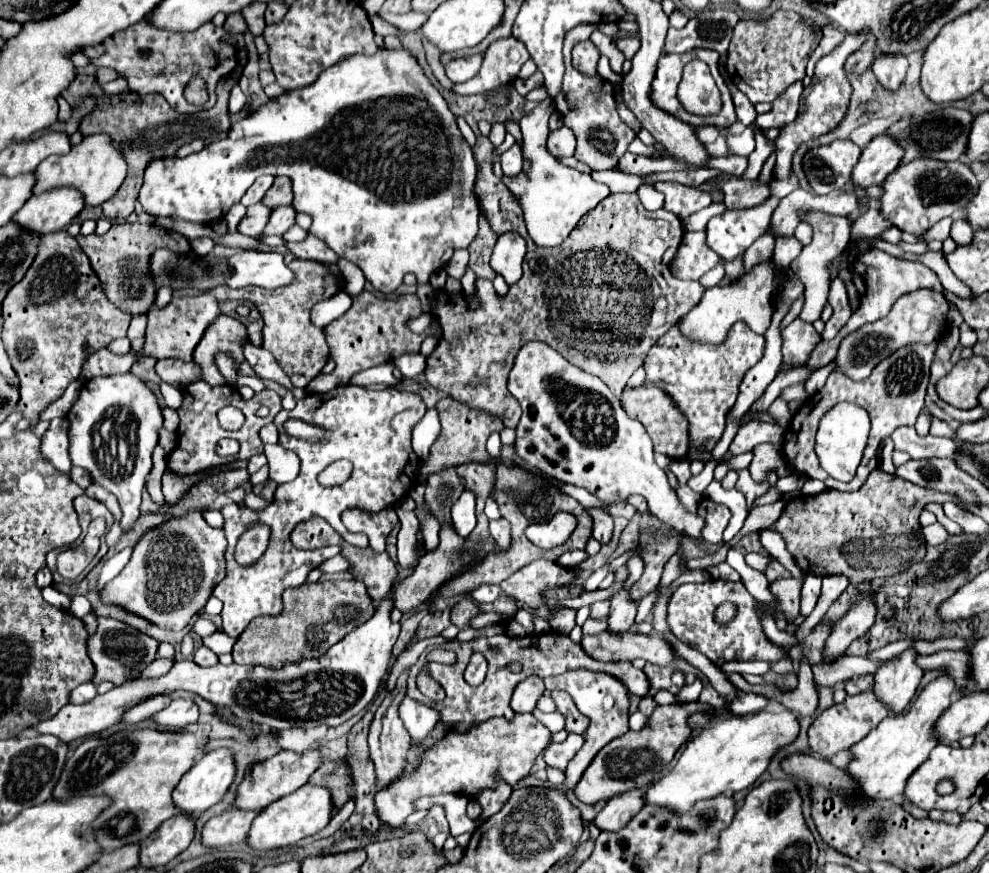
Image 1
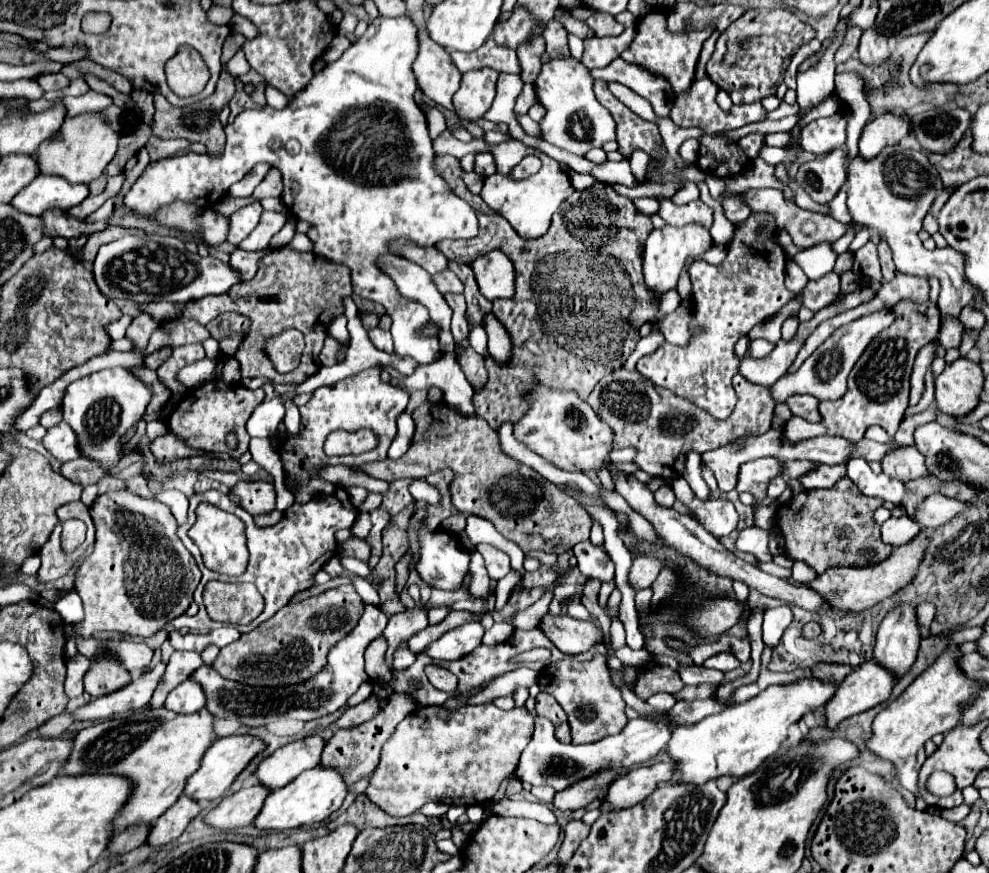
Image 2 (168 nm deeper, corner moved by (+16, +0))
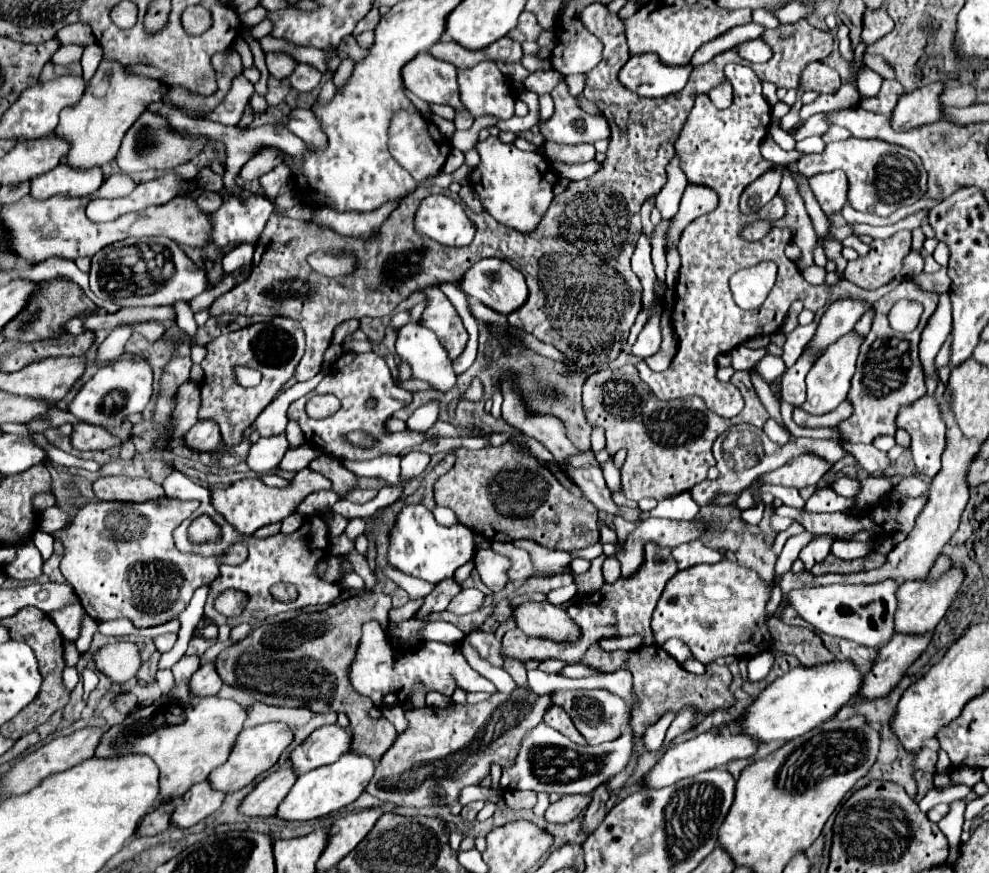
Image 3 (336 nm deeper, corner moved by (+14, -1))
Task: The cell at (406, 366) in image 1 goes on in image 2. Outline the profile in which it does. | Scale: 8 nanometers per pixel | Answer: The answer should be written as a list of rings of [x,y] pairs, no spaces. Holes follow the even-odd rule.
[[[374,328],[368,332],[372,344],[378,348],[378,350],[384,350],[388,354],[394,352],[394,346],[392,346],[392,334],[390,332],[384,332],[382,328]]]

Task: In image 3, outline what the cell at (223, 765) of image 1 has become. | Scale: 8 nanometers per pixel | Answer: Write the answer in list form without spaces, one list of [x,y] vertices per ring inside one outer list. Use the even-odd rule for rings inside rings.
[[[264,723],[264,725],[244,729],[242,735],[238,735],[238,743],[234,745],[234,751],[230,751],[230,757],[226,759],[226,763],[222,763],[222,767],[216,767],[210,773],[208,783],[222,793],[234,793],[246,787],[260,773],[268,771],[278,761],[280,753],[290,745],[290,741],[292,741],[292,731],[288,729],[286,723]]]

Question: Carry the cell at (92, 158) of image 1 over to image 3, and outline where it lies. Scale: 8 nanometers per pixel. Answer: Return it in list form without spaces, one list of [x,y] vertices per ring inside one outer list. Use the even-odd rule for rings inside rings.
[[[102,61],[82,99],[72,107],[62,109],[60,123],[54,129],[54,135],[70,143],[66,163],[74,169],[90,169],[114,161],[128,127],[138,119],[140,113],[146,111],[148,103],[160,101],[166,89],[168,87],[156,83],[156,79],[126,73],[120,63]]]

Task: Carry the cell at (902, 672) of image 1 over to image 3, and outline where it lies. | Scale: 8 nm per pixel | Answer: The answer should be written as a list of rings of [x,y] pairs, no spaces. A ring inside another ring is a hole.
[[[950,569],[942,579],[936,583],[926,583],[926,581],[908,581],[898,589],[898,611],[894,613],[894,631],[896,633],[906,633],[906,635],[926,635],[934,631],[938,621],[944,617],[946,609],[956,597],[956,591],[962,583],[962,571],[960,569]]]

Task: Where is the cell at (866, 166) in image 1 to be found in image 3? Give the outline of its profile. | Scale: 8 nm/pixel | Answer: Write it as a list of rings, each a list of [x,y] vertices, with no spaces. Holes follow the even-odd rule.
[[[932,83],[908,95],[902,95],[902,99],[896,103],[890,115],[890,125],[894,127],[894,131],[908,131],[920,125],[940,121],[942,115],[940,93],[942,93],[942,85]]]

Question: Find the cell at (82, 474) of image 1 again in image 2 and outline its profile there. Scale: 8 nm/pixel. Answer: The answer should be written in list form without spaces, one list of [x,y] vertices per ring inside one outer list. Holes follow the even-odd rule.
[[[80,456],[78,460],[62,464],[62,474],[76,484],[88,486],[88,484],[98,484],[106,476],[106,470],[96,460]]]

